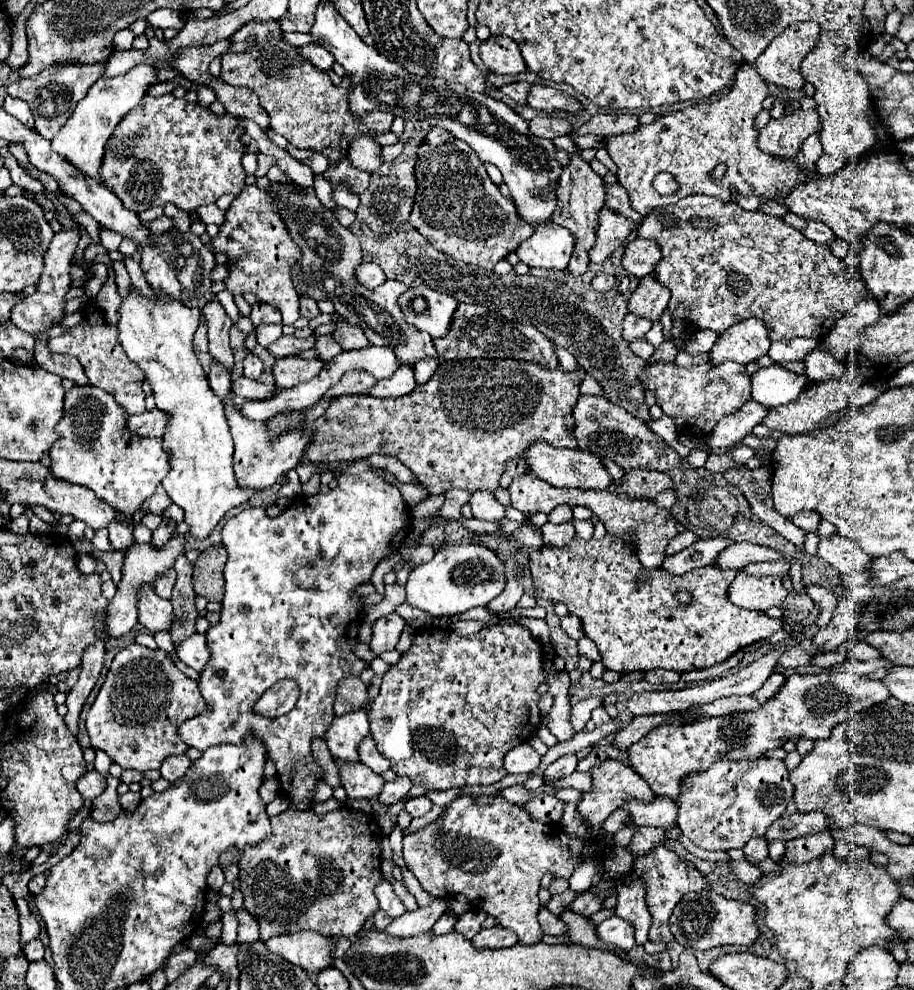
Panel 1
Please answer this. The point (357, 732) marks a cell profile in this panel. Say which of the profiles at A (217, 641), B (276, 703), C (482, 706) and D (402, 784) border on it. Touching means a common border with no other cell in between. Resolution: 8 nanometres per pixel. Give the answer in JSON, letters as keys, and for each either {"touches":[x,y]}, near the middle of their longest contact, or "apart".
{"A":{"touches":[329,727]},"B":"apart","C":{"touches":[368,722]},"D":"apart"}

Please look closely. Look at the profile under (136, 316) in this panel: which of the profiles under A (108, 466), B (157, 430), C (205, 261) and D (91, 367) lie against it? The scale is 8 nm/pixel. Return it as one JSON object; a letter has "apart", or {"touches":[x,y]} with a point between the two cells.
{"A":{"touches":[169,458]},"B":{"touches":[168,418]},"C":{"touches":[178,300]},"D":{"touches":[127,354]}}

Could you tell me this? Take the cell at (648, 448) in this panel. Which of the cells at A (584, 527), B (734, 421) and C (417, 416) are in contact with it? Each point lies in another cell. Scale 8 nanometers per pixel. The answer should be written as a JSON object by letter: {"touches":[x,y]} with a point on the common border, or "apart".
{"A":"apart","B":"apart","C":{"touches":[575,422]}}

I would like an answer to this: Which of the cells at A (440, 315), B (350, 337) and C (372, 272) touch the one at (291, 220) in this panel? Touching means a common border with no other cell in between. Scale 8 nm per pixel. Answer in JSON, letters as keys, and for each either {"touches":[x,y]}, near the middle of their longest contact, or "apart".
{"A":{"touches":[405,319]},"B":{"touches":[354,325]},"C":{"touches":[359,282]}}

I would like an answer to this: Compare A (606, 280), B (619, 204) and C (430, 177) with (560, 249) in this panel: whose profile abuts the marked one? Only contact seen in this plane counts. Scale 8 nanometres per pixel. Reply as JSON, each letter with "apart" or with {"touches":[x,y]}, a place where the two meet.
{"A":"apart","B":"apart","C":{"touches":[525,239]}}

